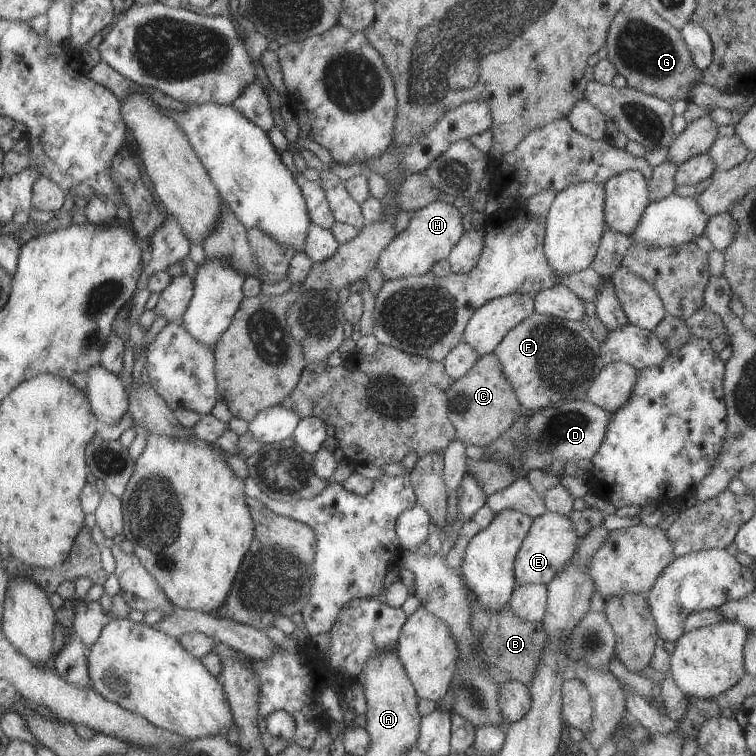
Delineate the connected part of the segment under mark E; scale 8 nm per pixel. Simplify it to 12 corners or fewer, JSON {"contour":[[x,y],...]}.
{"contour":[[567,515],[533,518],[513,560],[516,585],[546,586],[573,558]]}

